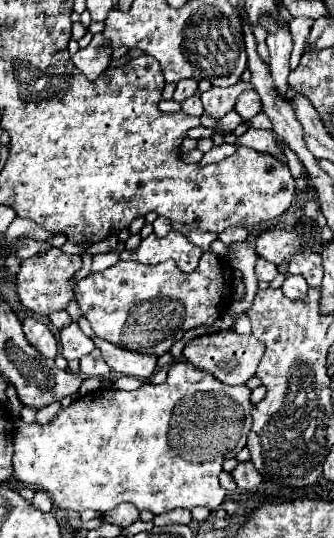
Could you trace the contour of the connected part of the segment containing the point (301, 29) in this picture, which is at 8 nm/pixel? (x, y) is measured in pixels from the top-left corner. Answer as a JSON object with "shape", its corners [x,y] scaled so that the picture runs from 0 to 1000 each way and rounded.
{"shape":[[[919,32],[880,33],[865,50],[877,71],[877,93],[868,108],[868,130],[880,130],[898,115],[904,97],[913,89],[913,78],[925,67],[931,45],[940,37]]]}

